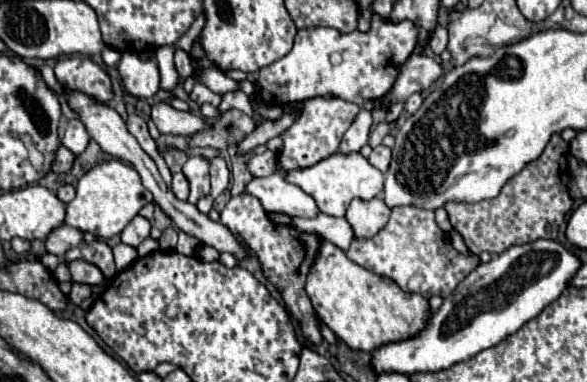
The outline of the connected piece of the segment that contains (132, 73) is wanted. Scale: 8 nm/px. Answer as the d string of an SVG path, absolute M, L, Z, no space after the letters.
M148 59L144 63L132 63L132 65L120 63L118 71L126 89L134 97L150 99L160 89L160 73L158 73L158 63L154 59Z

